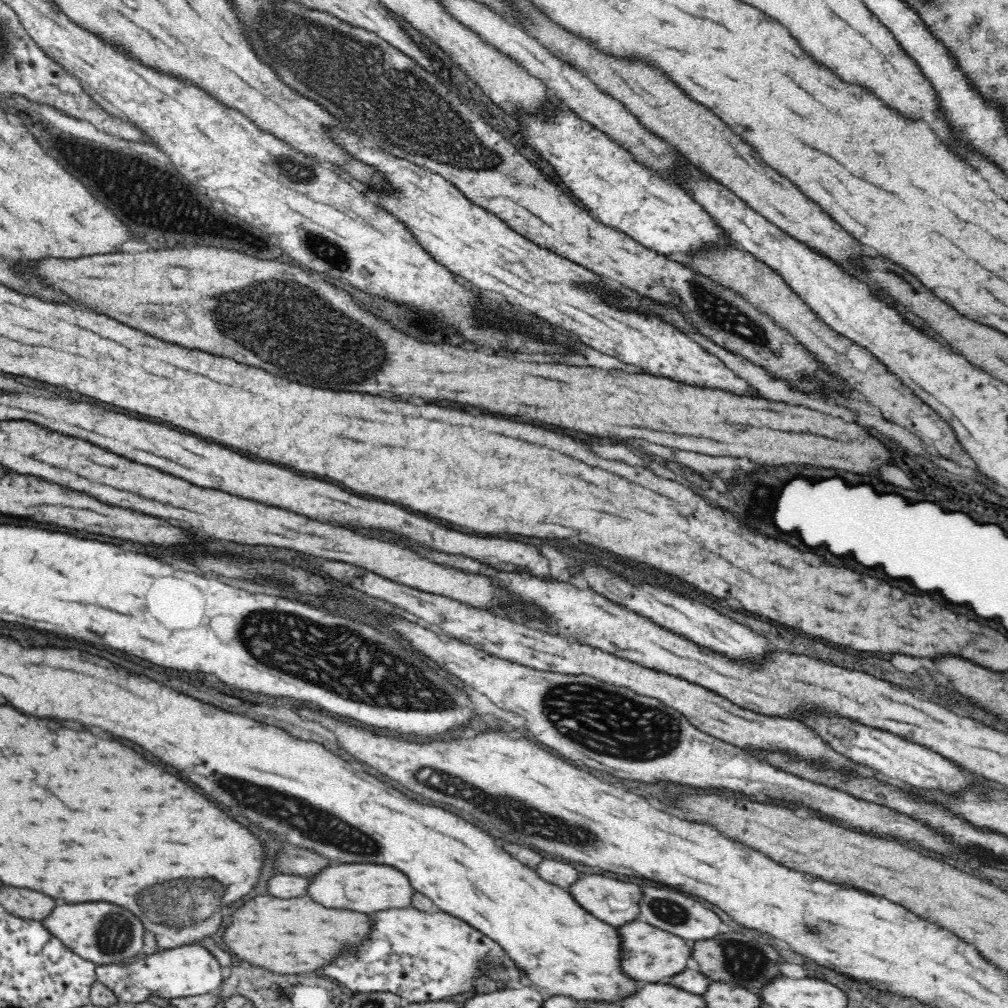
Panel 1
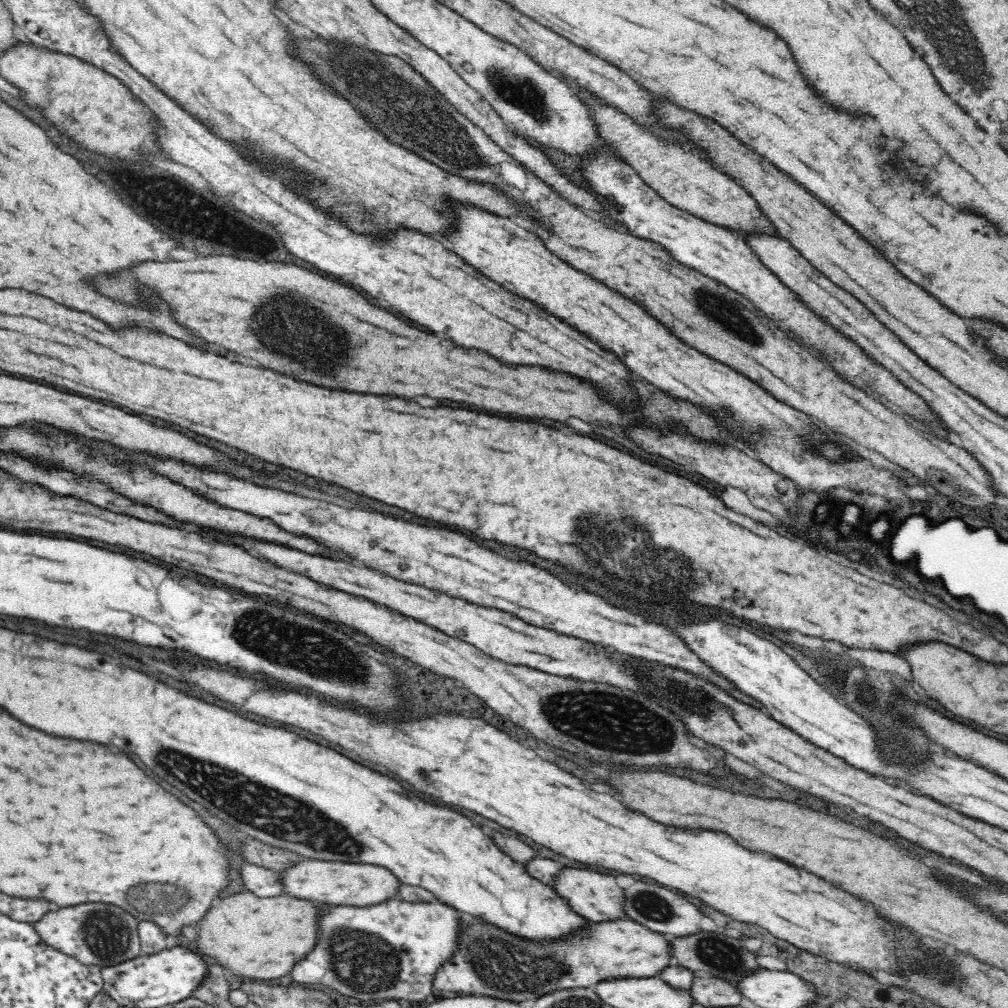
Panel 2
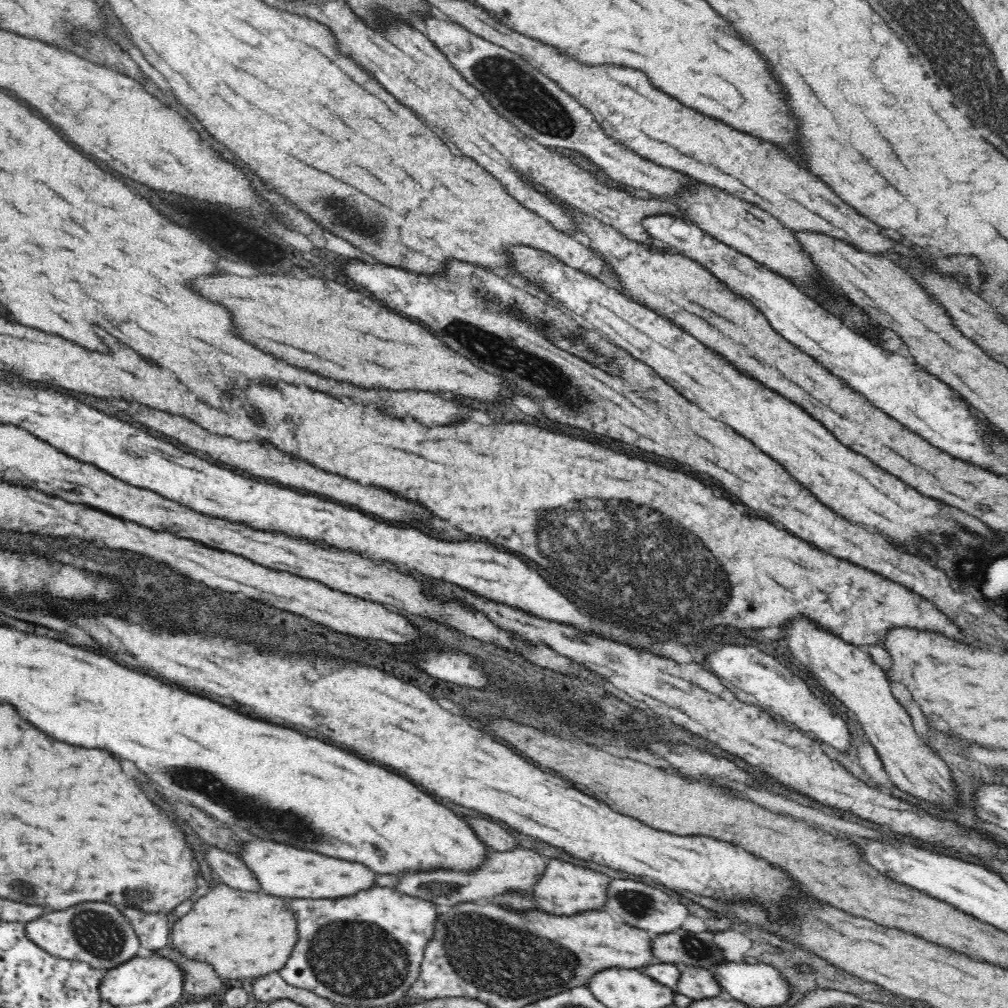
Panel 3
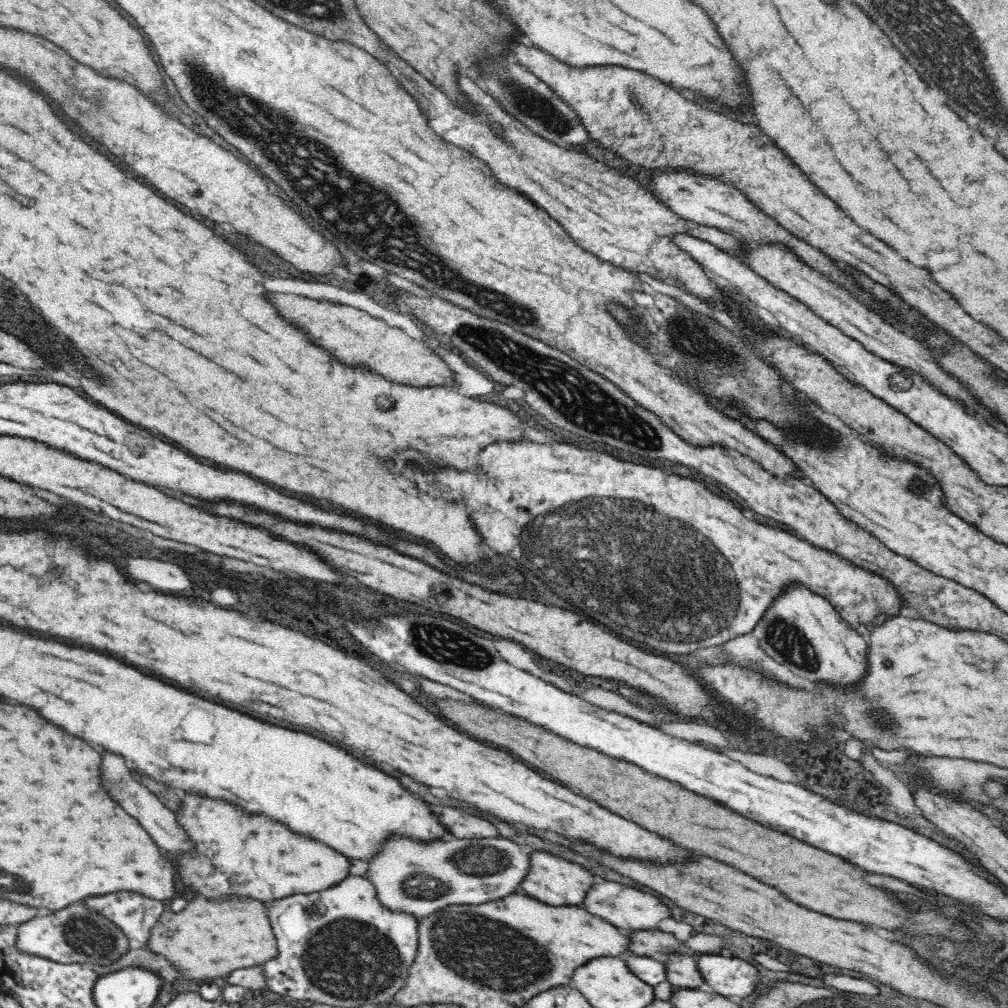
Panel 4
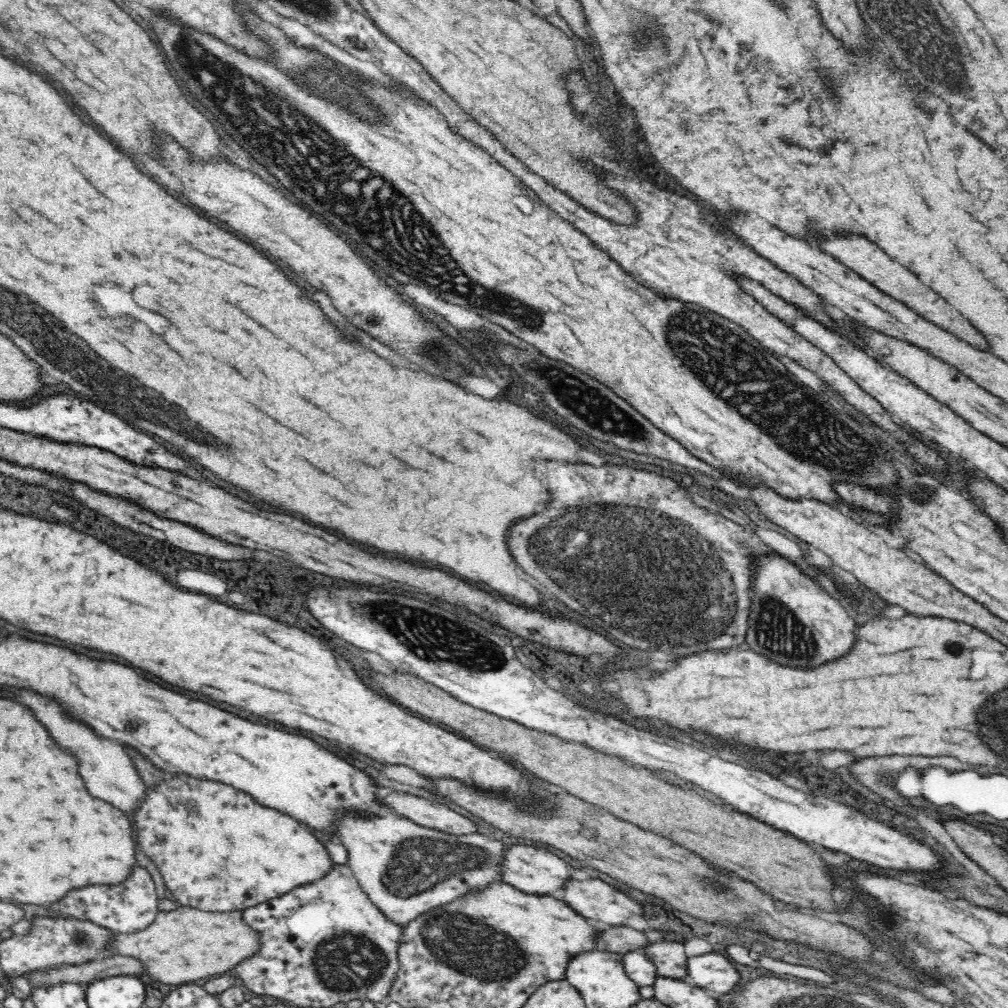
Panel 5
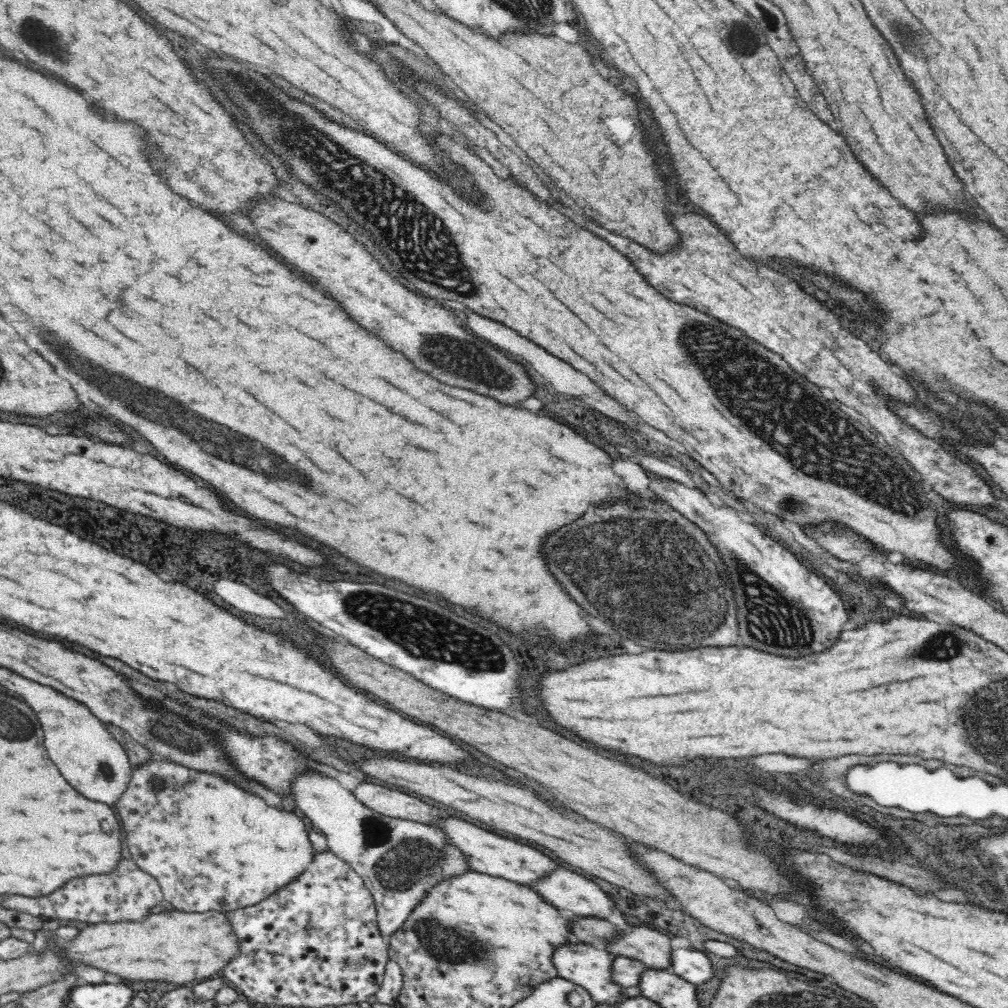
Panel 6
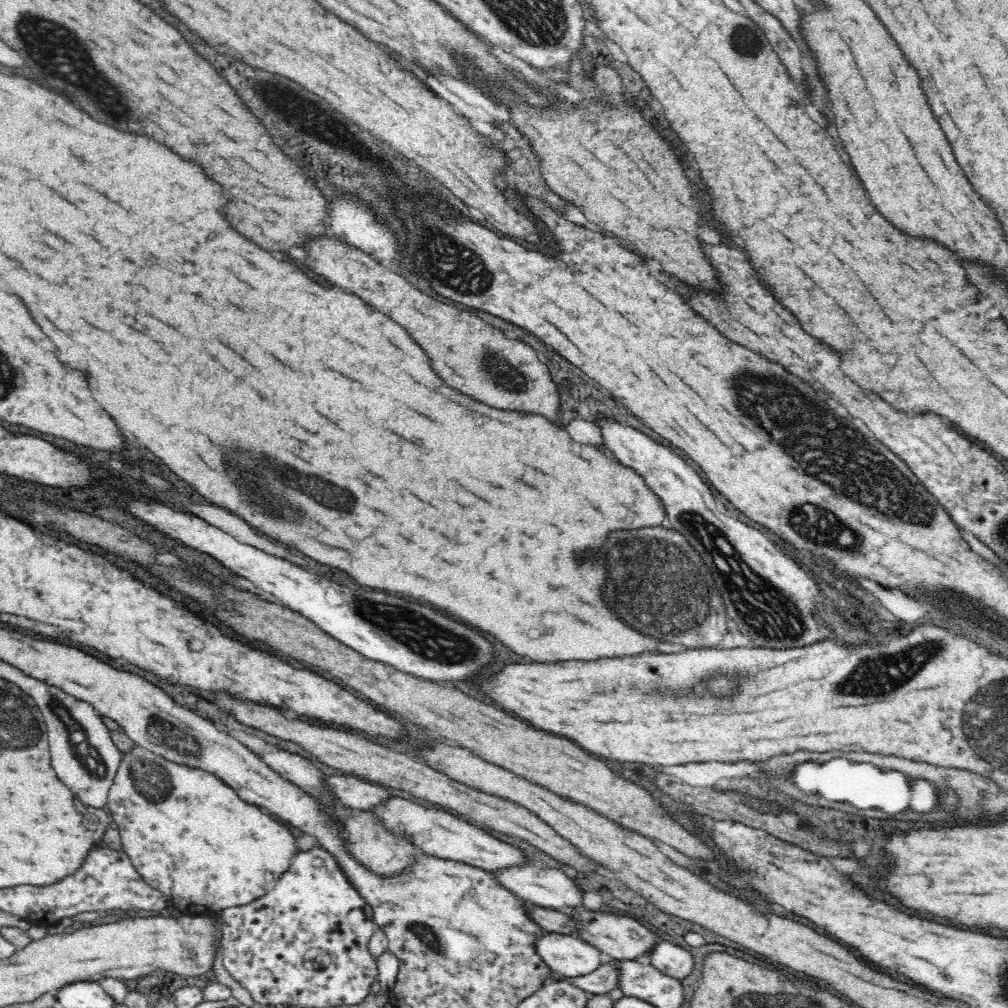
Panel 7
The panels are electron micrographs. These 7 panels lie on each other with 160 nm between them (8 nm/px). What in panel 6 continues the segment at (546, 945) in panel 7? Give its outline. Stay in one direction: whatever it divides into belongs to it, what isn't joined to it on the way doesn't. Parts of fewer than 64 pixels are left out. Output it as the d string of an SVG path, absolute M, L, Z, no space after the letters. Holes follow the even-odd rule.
M564 942L554 948L552 954L553 966L558 973L558 977L574 982L578 986L583 986L592 998L604 1004L618 1004L623 999L620 997L622 987L612 981L612 962L616 956L606 951L604 947L595 944L584 944L582 942L572 943Z

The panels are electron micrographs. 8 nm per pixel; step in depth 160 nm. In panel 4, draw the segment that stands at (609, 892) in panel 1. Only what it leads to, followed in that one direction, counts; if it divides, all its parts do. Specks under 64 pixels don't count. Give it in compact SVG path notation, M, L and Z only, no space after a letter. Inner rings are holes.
M535 850L528 856L530 859L530 870L522 880L520 891L532 898L538 898L544 904L550 906L574 906L580 904L582 898L586 896L586 892L590 890L594 878L588 870L584 870L582 866L576 863L568 862L568 860L560 860L554 858L542 850Z

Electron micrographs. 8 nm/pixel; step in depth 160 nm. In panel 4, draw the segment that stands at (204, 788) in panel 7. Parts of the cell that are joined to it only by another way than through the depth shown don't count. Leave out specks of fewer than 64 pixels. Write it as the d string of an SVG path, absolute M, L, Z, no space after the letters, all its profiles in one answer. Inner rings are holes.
M186 794L180 802L176 820L194 842L194 852L180 850L174 864L182 886L208 900L218 902L224 896L244 896L267 903L294 894L326 890L350 872L347 856L292 832L268 816L252 814L232 802L198 794Z

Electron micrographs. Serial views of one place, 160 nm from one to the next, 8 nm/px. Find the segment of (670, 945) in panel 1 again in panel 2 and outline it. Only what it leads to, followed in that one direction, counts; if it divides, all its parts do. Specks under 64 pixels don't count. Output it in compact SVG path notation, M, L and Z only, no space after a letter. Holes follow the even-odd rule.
M462 914L458 930L456 950L450 954L447 962L434 974L434 991L439 994L466 994L492 996L510 1002L526 1002L552 994L555 990L592 988L596 982L608 978L650 978L662 972L668 966L670 945L660 933L648 930L632 920L610 920L600 924L590 924L562 940L556 940L556 948L550 954L550 942L532 942L520 936L514 936L503 928L498 928L477 916Z

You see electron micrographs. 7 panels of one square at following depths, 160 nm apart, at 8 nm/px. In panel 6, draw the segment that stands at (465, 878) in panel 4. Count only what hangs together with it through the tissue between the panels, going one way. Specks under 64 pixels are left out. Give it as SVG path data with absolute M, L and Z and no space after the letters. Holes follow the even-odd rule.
M304 768L302 774L298 772L290 784L292 784L290 794L295 801L296 810L301 810L305 819L312 821L313 827L323 833L329 850L345 860L362 877L366 888L372 893L377 908L378 929L384 938L396 933L396 930L404 924L430 886L438 884L446 876L462 874L469 870L460 849L446 843L444 831L421 822L379 814L364 806L354 797L352 791L344 789L340 781L334 777L327 777L310 768Z

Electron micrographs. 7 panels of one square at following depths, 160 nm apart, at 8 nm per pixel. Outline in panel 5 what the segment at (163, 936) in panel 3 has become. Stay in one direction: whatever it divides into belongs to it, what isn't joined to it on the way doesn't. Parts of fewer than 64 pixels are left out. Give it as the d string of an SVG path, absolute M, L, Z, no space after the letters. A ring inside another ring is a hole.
M136 866L126 878L126 882L118 886L84 886L70 890L60 902L50 902L46 905L48 910L62 912L68 917L74 917L82 921L90 921L98 926L102 926L114 933L130 934L150 926L154 922L156 912L158 912L158 892L156 884L150 872Z

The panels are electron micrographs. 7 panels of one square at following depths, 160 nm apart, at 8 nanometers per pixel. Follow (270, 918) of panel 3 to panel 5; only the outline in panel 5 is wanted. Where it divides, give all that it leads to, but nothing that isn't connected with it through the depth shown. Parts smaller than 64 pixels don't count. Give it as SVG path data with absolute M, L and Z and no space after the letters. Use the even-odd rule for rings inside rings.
M182 906L182 908L175 908L171 911L158 911L158 916L155 917L154 922L136 934L113 933L108 951L112 957L134 958L142 964L144 972L141 974L146 974L146 978L150 980L179 986L194 983L200 978L208 978L212 974L230 973L234 966L258 952L258 933L242 921L240 911L208 914L202 910Z

